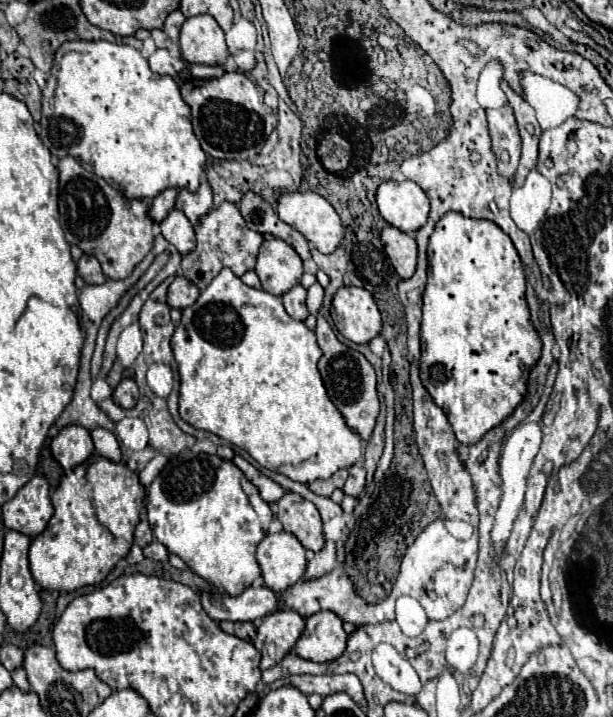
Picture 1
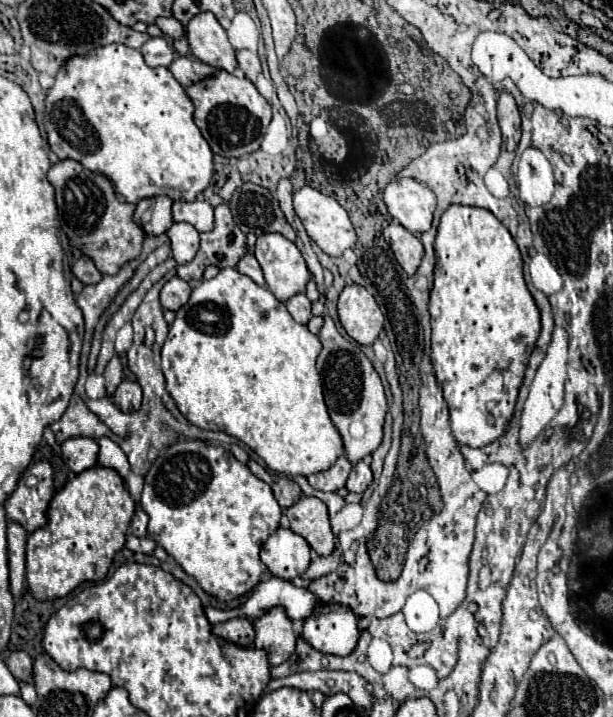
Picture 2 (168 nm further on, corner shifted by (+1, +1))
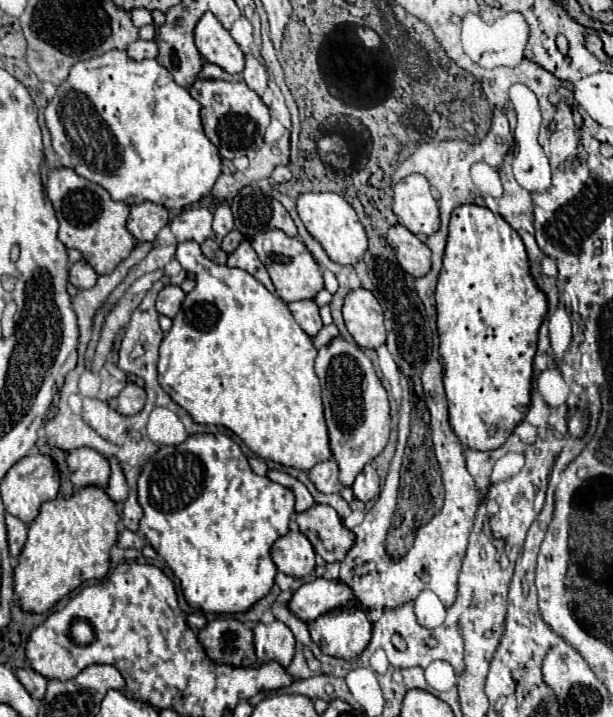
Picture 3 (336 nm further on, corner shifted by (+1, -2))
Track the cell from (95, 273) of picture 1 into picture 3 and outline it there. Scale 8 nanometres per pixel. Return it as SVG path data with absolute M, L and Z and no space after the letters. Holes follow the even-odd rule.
M79 260L69 268L69 282L79 290L93 288L97 282L97 272L87 262Z

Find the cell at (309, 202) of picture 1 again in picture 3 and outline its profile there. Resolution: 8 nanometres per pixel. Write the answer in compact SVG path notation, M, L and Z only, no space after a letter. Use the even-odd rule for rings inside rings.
M307 192L307 194L301 194L297 198L297 212L299 212L299 218L303 220L305 228L311 232L313 238L317 238L321 242L321 246L325 248L327 256L333 262L343 264L343 266L353 266L367 252L365 228L361 226L355 210L351 208L351 204L343 196L339 196L335 192L319 192L319 194Z

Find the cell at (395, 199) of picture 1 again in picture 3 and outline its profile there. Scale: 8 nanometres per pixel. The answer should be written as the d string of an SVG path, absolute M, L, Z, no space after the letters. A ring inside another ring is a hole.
M409 174L395 186L393 212L413 234L431 236L439 230L439 206L423 174Z

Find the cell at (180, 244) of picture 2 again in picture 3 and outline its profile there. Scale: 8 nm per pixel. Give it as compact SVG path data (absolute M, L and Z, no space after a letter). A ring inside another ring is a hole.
M183 242L183 244L179 244L177 246L177 260L183 266L185 272L191 272L195 276L195 288L185 296L177 316L173 318L171 330L165 334L165 338L163 338L161 346L159 346L159 362L157 362L157 366L159 366L159 384L163 386L163 390L181 408L185 408L195 422L199 422L199 424L215 424L215 426L229 428L231 432L235 432L263 460L273 460L277 464L299 468L299 470L311 470L315 464L331 458L331 448L329 448L329 442L327 442L327 426L325 426L325 418L323 418L319 378L317 378L317 374L313 370L313 360L315 360L317 350L313 346L313 340L295 322L295 318L289 312L287 304L279 296L271 294L249 272L245 272L241 268L229 268L227 264L217 264L215 260L203 256L203 252L201 252L197 242Z

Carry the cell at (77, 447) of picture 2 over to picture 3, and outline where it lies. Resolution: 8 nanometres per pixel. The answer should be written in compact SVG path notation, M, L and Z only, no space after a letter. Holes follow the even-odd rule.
M73 450L67 454L67 464L71 470L71 482L73 486L85 488L85 486L97 486L107 488L109 482L109 462L95 450Z

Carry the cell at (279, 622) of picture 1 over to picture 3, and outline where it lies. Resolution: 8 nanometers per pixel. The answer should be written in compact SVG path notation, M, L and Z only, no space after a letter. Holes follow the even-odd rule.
M275 620L269 626L259 622L253 630L253 635L255 654L259 662L275 660L285 668L289 666L295 652L295 638L283 622Z

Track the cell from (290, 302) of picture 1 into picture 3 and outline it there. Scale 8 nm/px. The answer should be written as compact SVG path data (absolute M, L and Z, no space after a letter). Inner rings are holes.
M297 300L289 304L291 314L295 316L297 324L311 336L315 338L317 332L323 328L321 316L319 316L319 306L313 300Z

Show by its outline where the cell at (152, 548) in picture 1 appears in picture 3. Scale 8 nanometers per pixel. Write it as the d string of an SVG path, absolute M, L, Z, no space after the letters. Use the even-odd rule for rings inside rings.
M125 528L125 530L121 530L121 532L119 532L117 546L119 546L119 548L135 548L135 540L137 540L137 534Z

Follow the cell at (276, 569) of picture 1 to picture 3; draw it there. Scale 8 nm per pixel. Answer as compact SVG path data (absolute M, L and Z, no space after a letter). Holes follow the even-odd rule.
M289 532L273 544L271 550L277 568L289 576L303 578L315 570L315 550L301 532Z

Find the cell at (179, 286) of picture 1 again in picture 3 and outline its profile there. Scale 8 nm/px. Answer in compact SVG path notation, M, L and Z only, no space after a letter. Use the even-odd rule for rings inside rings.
M165 286L157 296L157 312L173 318L185 298L185 292L179 286Z

